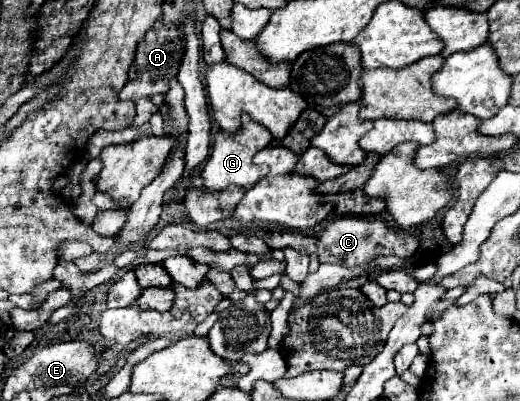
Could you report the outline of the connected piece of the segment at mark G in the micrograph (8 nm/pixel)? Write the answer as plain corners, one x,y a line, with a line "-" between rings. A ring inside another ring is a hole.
243,115
243,129
239,133
225,135
223,131
219,131
215,135
215,145
213,145
211,159
207,159
207,163
201,171
201,177
205,181
207,191
225,191
229,185
239,185
239,187
251,189
257,183
257,179
267,177
269,167
267,165
255,165
253,157
255,157
257,151
265,149
271,141
273,141
271,133
261,123
249,119
247,115

